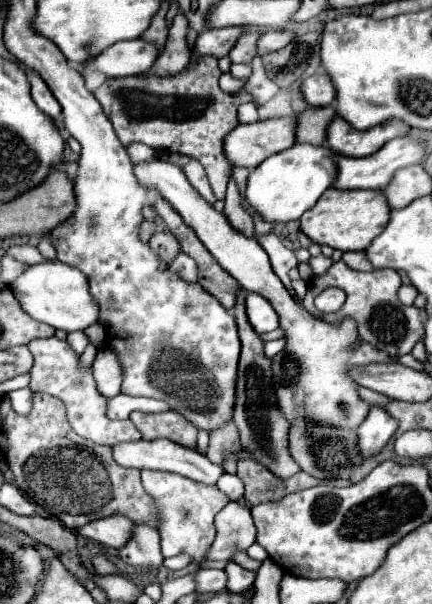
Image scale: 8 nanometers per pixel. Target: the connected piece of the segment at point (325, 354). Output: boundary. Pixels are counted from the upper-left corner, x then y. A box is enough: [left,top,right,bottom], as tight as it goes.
[134,159,394,429]

